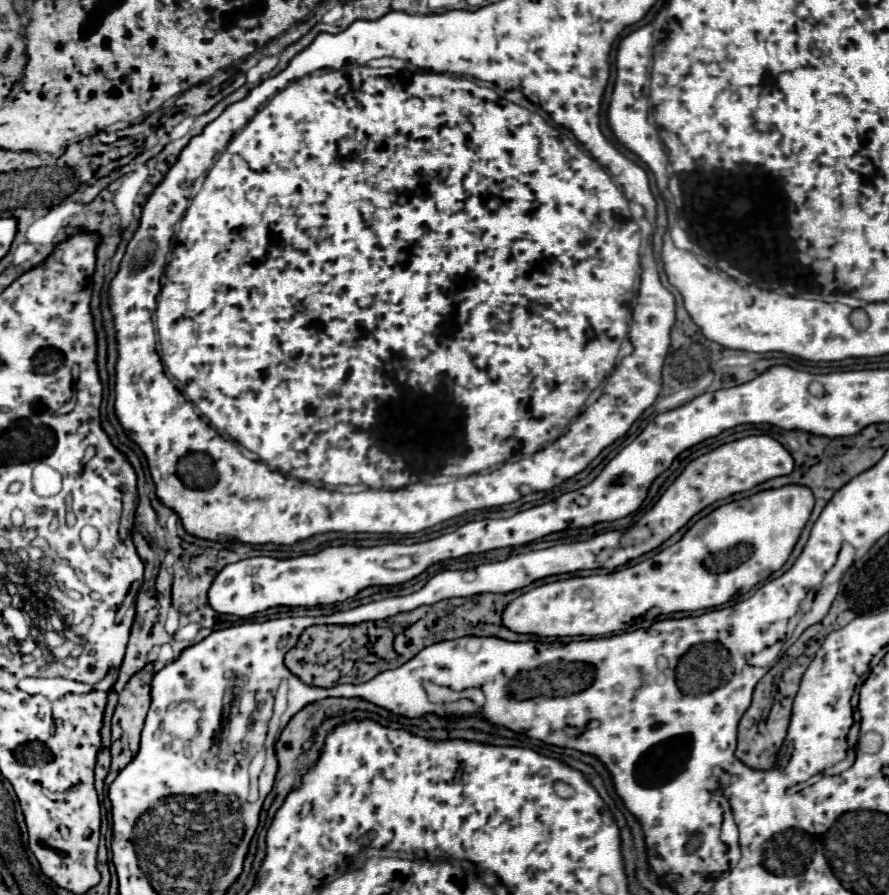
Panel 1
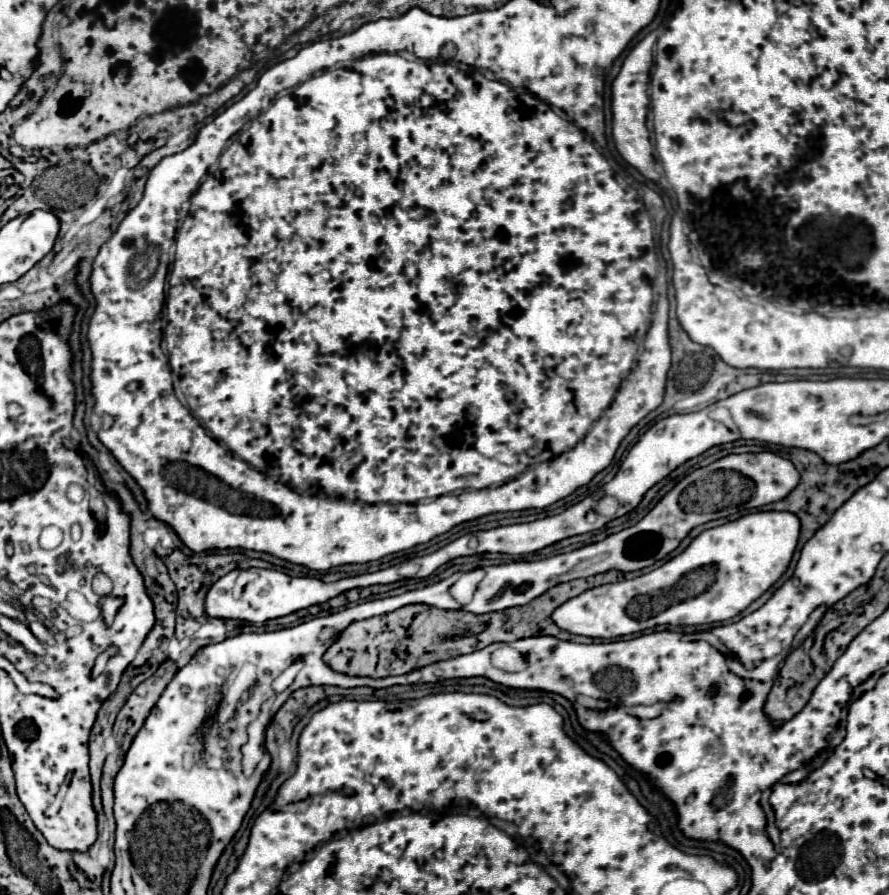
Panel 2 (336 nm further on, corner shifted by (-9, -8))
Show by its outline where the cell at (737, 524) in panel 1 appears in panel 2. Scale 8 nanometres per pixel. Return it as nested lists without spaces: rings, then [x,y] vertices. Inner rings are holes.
[[[755,512],[741,516],[739,520],[701,532],[679,556],[667,560],[663,566],[639,578],[623,580],[617,584],[603,584],[599,588],[591,588],[591,592],[583,592],[583,596],[575,596],[575,600],[567,600],[567,604],[561,604],[553,612],[553,620],[555,624],[559,624],[559,628],[571,634],[607,640],[637,634],[655,626],[693,626],[725,622],[743,612],[753,600],[757,600],[781,578],[797,548],[797,538],[799,518],[791,512]]]

